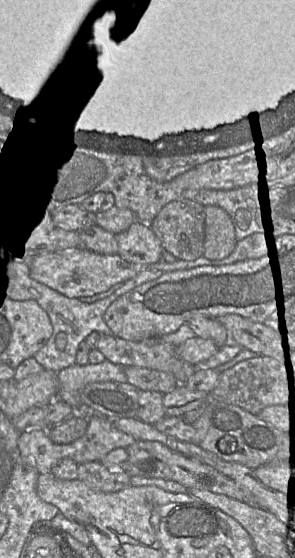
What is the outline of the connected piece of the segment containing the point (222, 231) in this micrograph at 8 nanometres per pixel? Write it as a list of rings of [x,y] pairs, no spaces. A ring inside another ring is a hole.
[[[205,206],[203,255],[211,260],[228,257],[237,243],[235,226],[230,215],[218,206]]]

